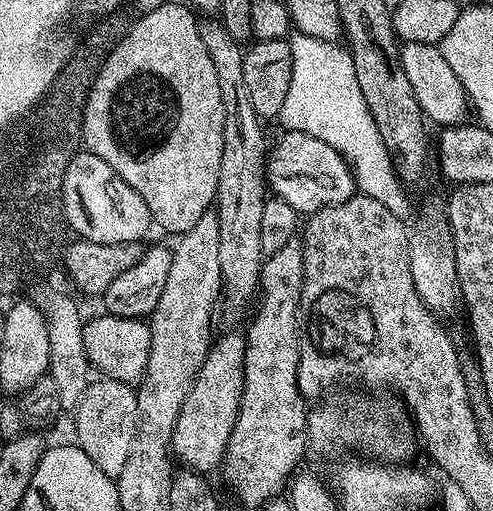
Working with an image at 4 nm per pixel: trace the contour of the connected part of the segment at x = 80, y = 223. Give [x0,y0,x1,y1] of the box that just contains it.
[63,150,153,244]

